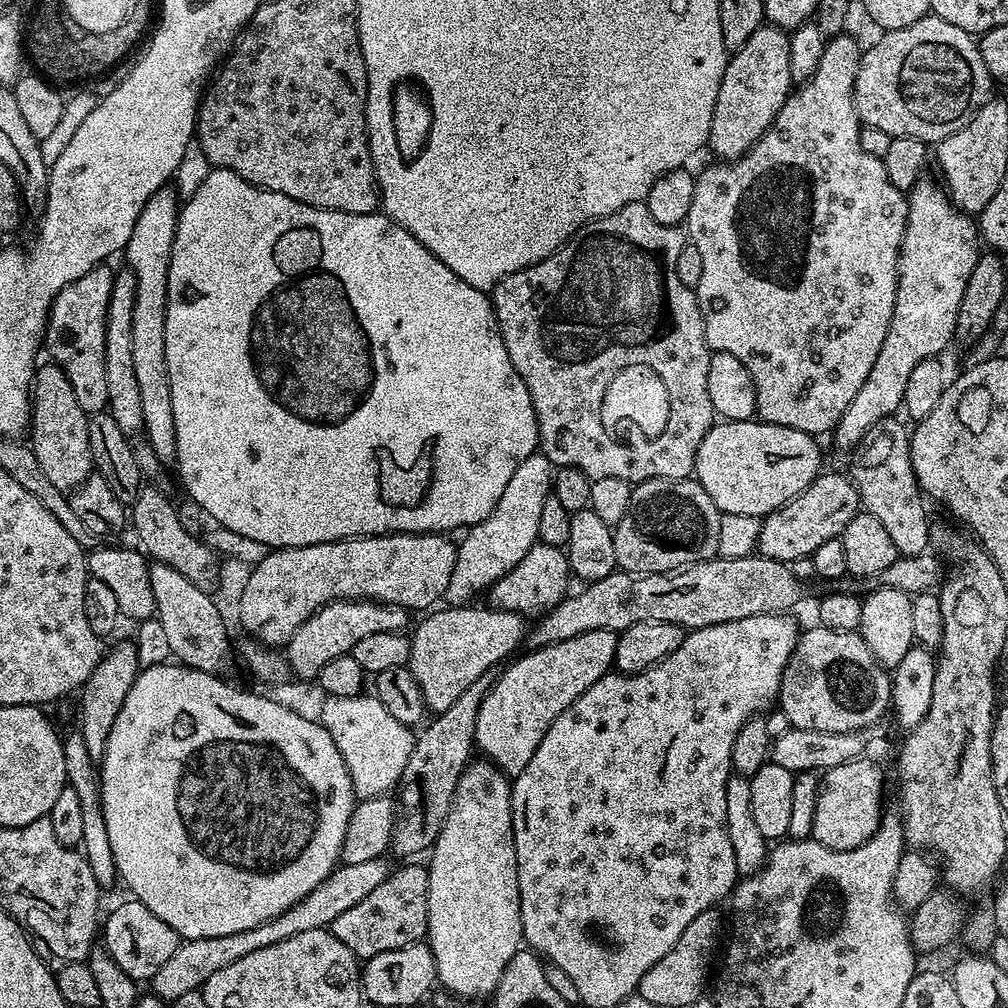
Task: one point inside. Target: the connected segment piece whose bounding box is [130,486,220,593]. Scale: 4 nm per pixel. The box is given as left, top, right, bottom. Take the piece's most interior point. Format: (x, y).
(157, 526)

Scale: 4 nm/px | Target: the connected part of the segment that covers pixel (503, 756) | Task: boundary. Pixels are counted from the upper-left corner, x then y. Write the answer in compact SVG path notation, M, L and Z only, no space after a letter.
M590 630L586 634L578 634L578 638L566 638L566 642L525 651L525 656L517 655L503 669L505 672L501 671L497 675L492 689L488 691L478 710L475 747L479 751L481 748L485 752L481 753L509 777L514 778L522 770L526 770L526 762L534 758L538 742L546 738L546 730L550 730L558 714L565 712L579 696L590 690L590 686L594 686L594 682L598 682L598 678L602 678L613 667L616 659L616 637L617 633L610 630Z

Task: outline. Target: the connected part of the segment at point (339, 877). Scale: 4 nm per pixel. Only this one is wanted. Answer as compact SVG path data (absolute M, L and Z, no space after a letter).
M381 858L357 864L341 863L331 875L327 876L306 898L302 898L290 910L278 914L273 920L254 926L254 930L242 930L242 934L224 934L222 938L198 938L184 940L178 950L159 968L150 981L151 995L171 1002L182 998L182 994L200 992L210 978L210 974L218 974L226 966L238 962L238 958L246 958L246 954L254 954L254 950L262 950L262 946L274 946L274 942L282 942L286 938L294 938L294 934L302 934L302 930L318 930L328 928L338 918L338 914L346 914L350 906L358 906L366 894L382 886L388 877L390 865L387 859Z

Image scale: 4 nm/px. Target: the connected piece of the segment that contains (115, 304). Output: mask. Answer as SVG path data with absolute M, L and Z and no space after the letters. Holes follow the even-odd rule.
M130 270L117 271L112 277L112 289L108 299L106 320L106 411L118 422L118 430L136 434L144 427L142 420L142 397L138 391L138 378L134 378L134 358L130 354L132 321L134 319L134 274ZM136 432L136 433L132 433Z

